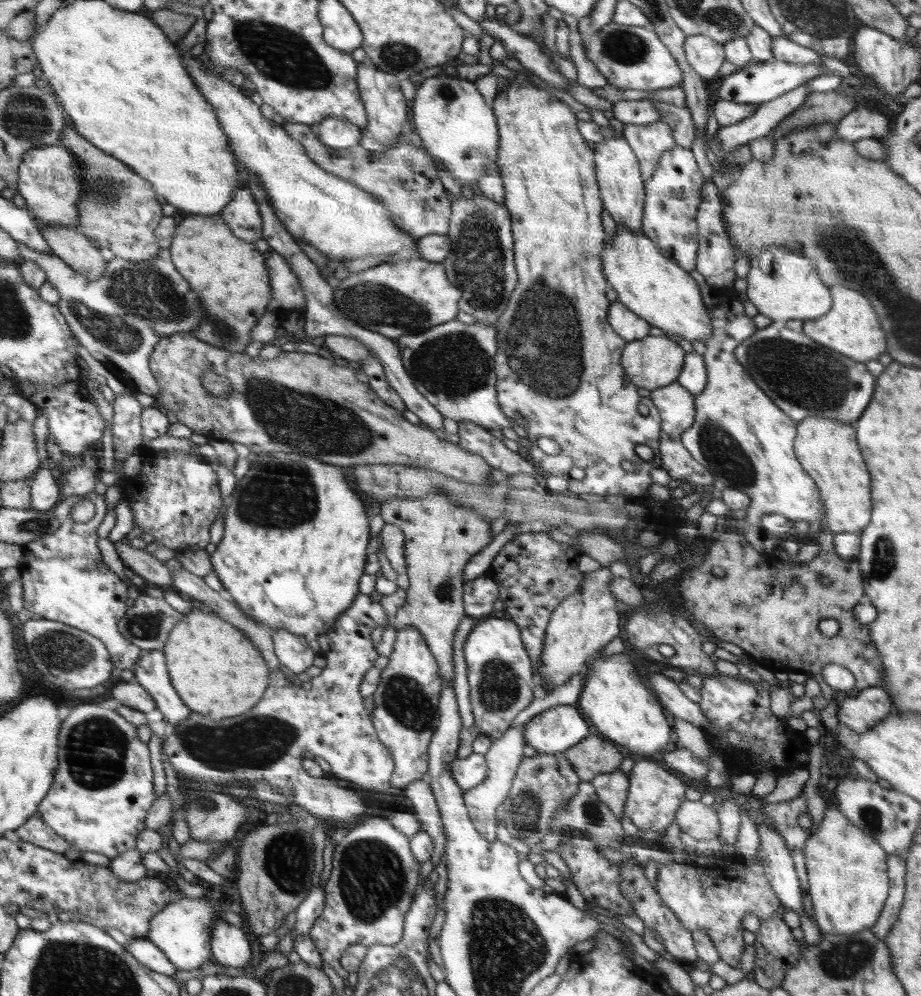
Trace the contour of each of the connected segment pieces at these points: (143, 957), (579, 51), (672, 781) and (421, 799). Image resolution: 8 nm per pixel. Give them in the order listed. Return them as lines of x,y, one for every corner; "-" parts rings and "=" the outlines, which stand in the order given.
134,938
128,949
142,964
148,965
158,972
169,974
173,977
178,972
179,968
168,958
167,952
149,938
=
563,14
563,20
567,23
570,30
568,36
570,44
569,58
577,69
576,81
590,89
604,87
608,83
606,78
600,74
595,64
591,60
588,60
585,54
583,40
577,27
579,19
575,16
570,16
570,14
=
644,758
636,762
629,772
628,798
625,802
624,811
630,818
630,822
637,828
647,828
648,830
664,830
674,822
674,814
683,804
686,786
682,780
672,776
670,772
662,770
655,760
=
421,780
414,781
403,790
403,793
412,803
414,814
424,829
433,839
434,850
431,854
432,866
440,862
440,857
445,854
445,827
437,805
436,795
432,787

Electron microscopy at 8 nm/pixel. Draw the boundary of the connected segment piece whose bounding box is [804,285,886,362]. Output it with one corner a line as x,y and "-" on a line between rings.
834,285
834,310
830,310
826,318
807,320
804,324
806,324
804,331
810,338
858,362
878,359
878,356
886,350
886,336
878,324
878,316
872,310
870,302
862,294
846,286

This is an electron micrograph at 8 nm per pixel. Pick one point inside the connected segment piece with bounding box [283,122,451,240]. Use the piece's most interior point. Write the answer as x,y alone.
416,200

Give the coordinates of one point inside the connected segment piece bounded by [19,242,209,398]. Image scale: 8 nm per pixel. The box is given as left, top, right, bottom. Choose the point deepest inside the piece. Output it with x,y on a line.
121,319

